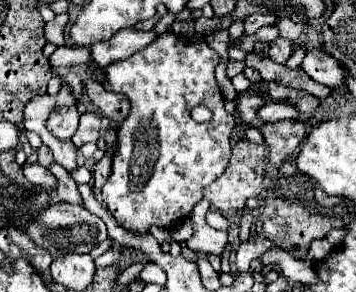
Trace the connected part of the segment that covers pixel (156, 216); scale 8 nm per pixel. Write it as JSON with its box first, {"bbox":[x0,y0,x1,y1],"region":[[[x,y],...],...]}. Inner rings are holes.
{"bbox":[101,31,237,235],"region":[[[165,31],[147,49],[137,51],[125,61],[117,61],[117,65],[109,65],[105,89],[123,93],[129,99],[131,109],[127,119],[119,125],[119,143],[113,155],[111,177],[103,185],[101,195],[107,209],[123,229],[135,235],[147,235],[151,227],[173,227],[173,223],[189,217],[197,201],[203,199],[203,187],[225,171],[231,157],[231,139],[237,131],[237,121],[233,115],[227,115],[223,107],[225,101],[217,87],[213,69],[217,67],[217,61],[219,55],[213,49],[205,47],[203,41],[197,43],[175,35],[173,31]],[[197,105],[211,109],[211,121],[195,123],[191,119],[191,109]]]}

